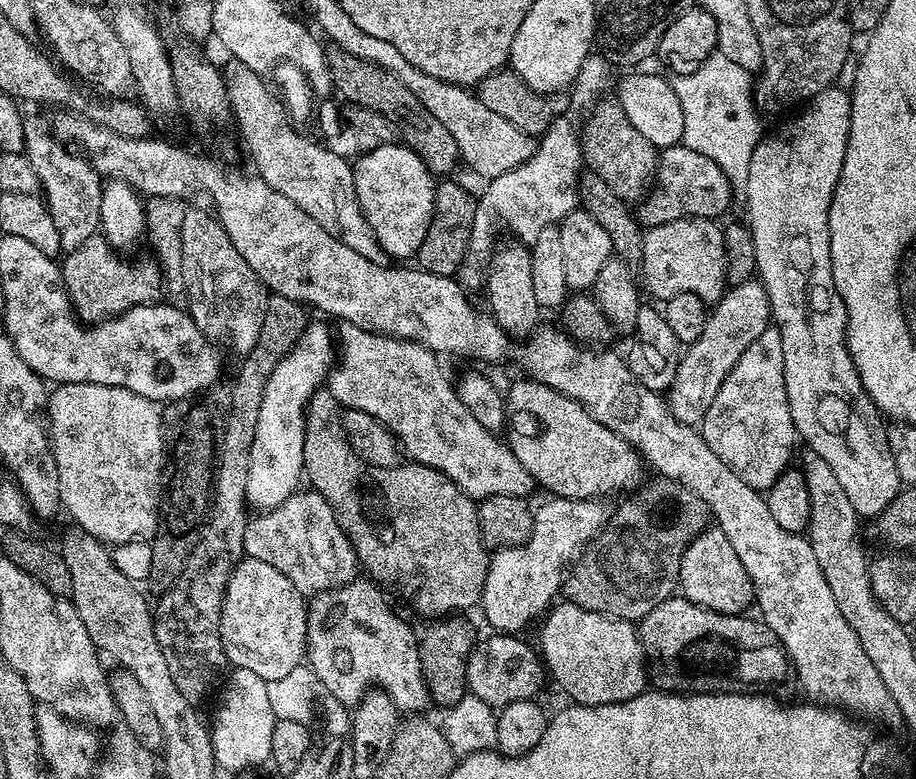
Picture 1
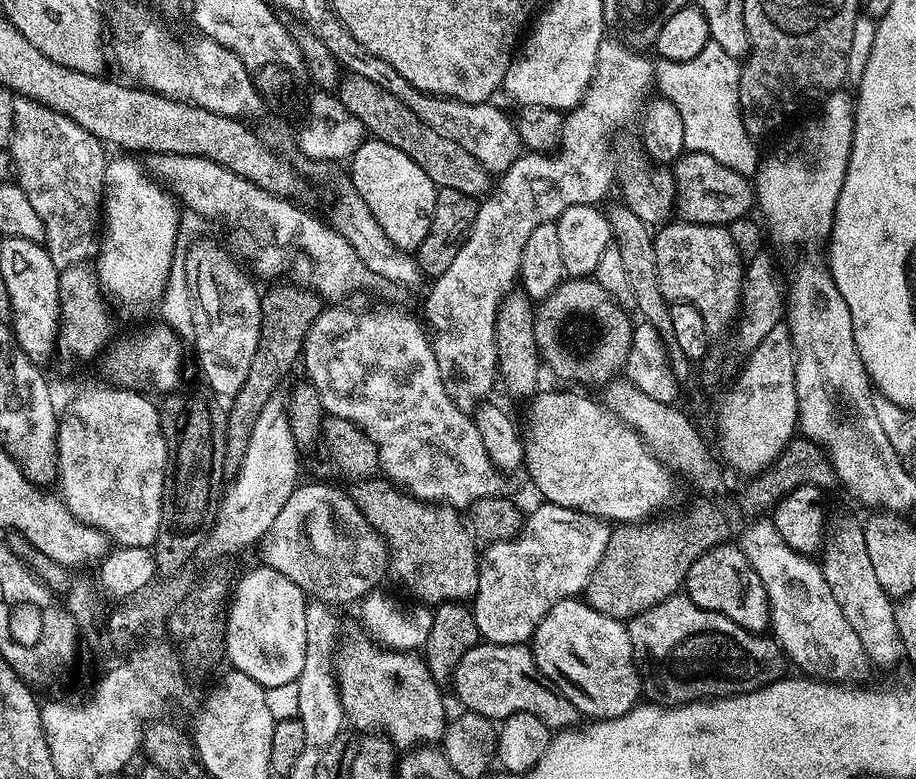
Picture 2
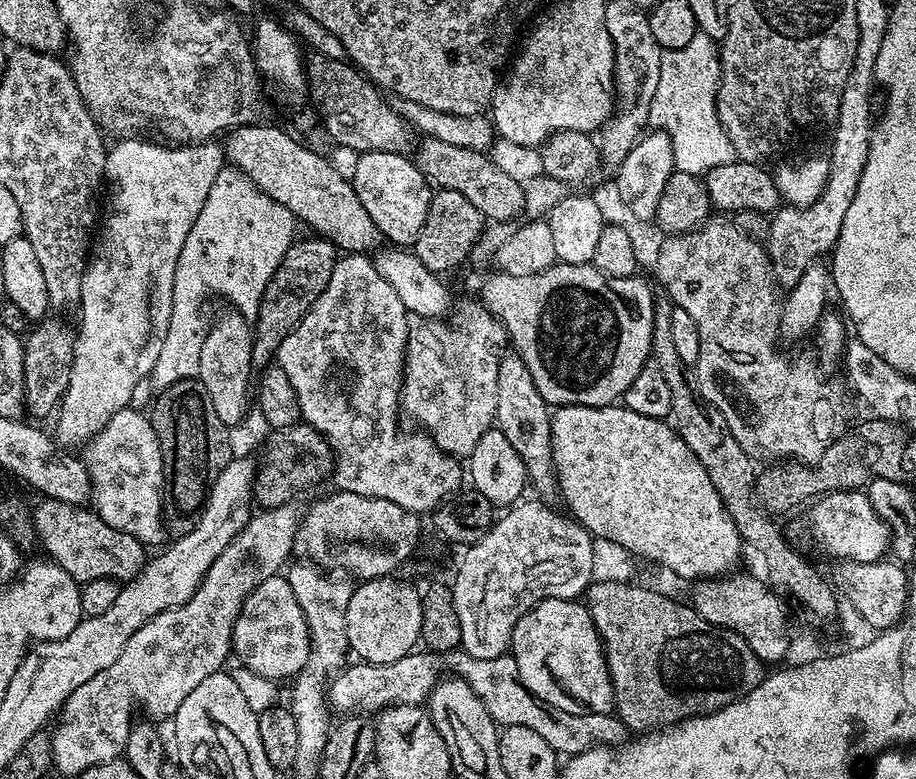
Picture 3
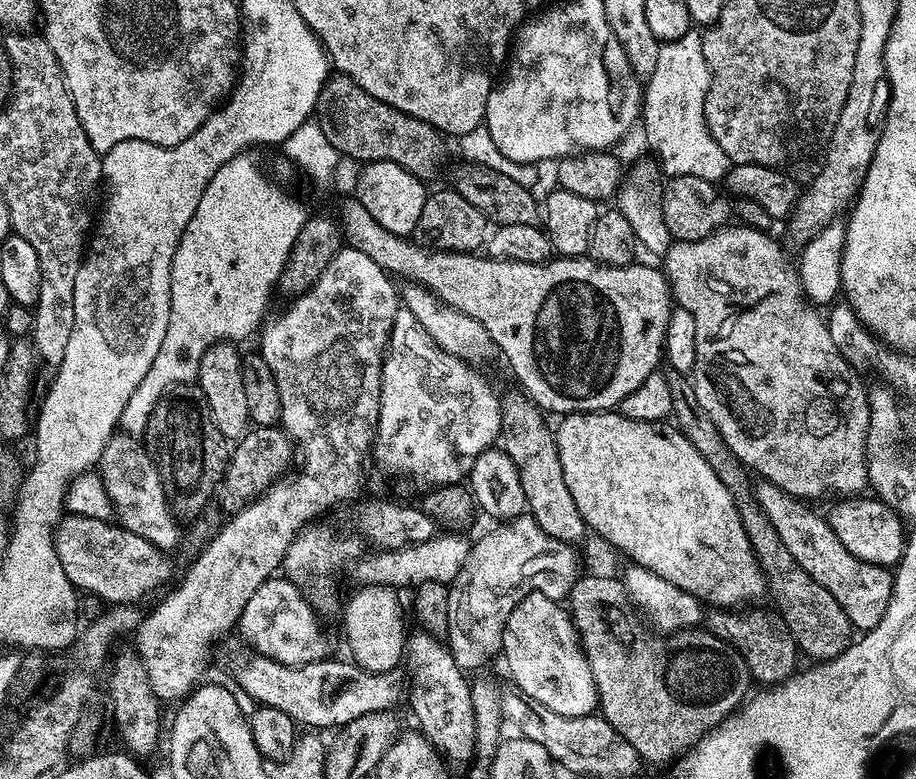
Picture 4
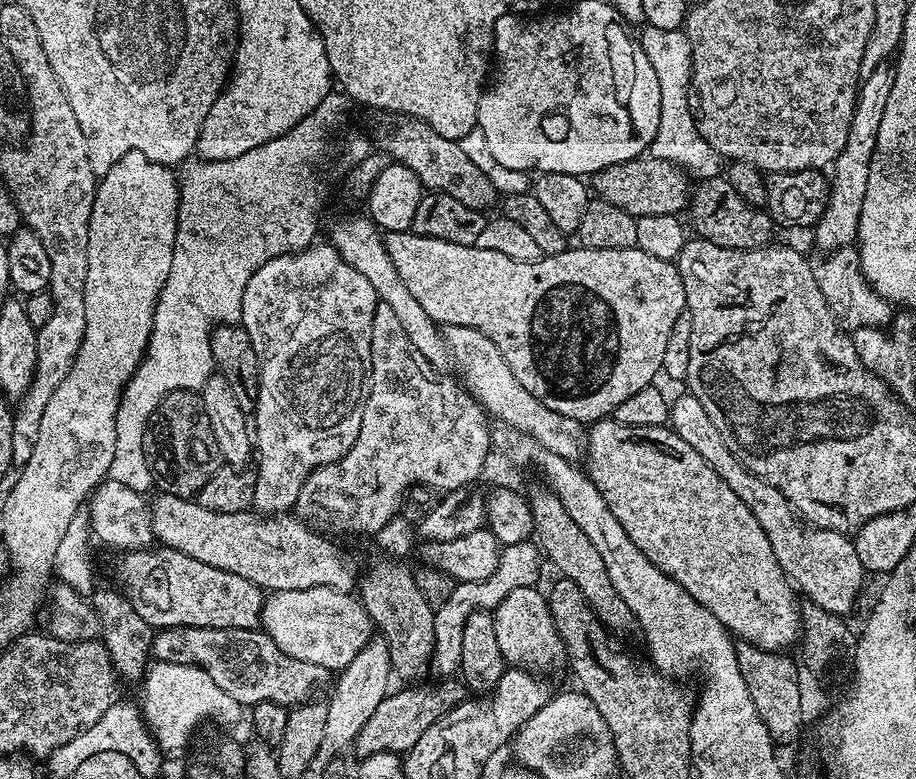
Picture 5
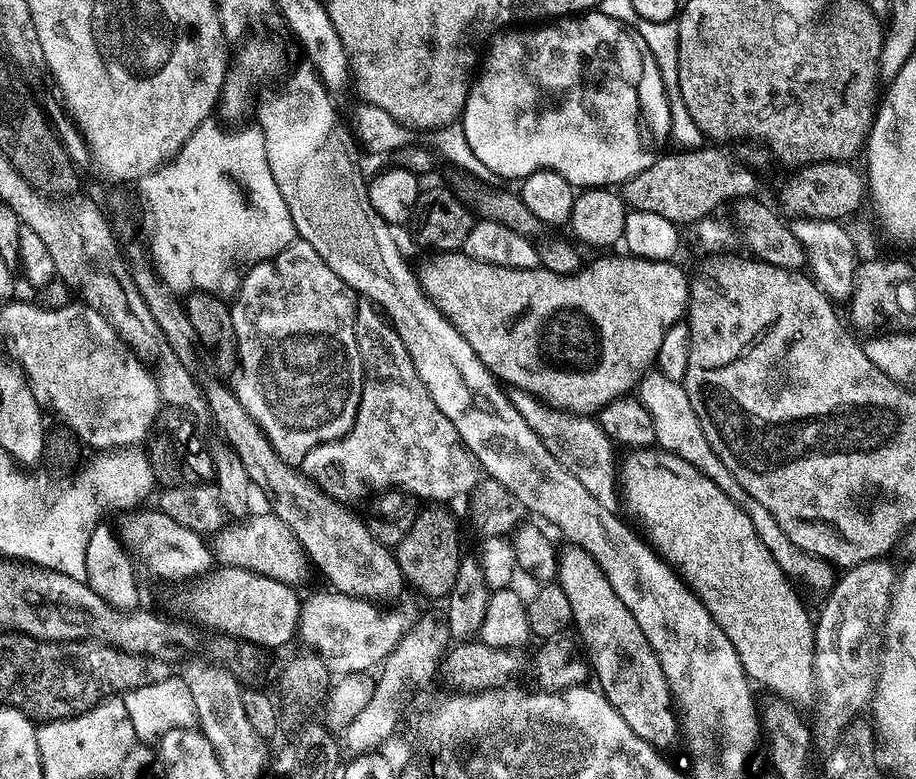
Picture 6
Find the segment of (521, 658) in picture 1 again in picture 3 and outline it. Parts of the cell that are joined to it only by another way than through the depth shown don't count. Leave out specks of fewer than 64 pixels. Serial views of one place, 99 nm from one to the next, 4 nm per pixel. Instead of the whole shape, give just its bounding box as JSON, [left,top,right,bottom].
[326,650,626,757]

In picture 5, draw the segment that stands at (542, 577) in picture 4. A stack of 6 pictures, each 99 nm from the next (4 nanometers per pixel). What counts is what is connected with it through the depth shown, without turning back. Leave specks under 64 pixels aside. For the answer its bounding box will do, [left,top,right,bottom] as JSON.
[431,540,542,676]

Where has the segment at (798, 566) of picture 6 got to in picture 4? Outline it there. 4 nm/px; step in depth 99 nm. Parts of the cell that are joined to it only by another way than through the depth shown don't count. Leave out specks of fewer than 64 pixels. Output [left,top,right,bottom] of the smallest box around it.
[754,479,893,633]

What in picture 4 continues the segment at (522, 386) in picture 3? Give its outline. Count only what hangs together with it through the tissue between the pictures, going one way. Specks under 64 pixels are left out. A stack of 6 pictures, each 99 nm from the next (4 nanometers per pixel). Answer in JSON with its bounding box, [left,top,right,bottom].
[499,400,586,546]

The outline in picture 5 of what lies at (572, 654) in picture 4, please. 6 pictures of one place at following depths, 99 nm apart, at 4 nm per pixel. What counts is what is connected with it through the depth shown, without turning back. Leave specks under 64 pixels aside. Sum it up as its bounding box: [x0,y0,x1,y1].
[492,586,566,674]

